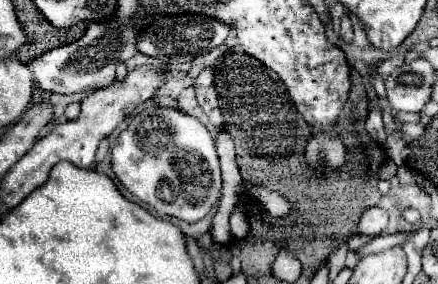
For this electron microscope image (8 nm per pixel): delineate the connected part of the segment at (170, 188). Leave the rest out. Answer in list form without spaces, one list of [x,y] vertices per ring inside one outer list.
[[[153,102],[147,104],[141,112],[137,112],[131,118],[129,126],[119,134],[111,154],[113,154],[111,158],[113,172],[123,182],[123,186],[133,196],[153,206],[161,216],[179,218],[185,222],[197,222],[211,212],[221,194],[221,166],[211,132],[201,124],[199,118],[179,108],[161,108]]]

